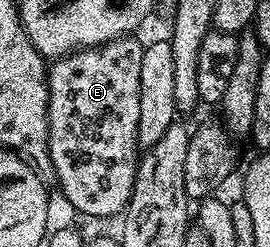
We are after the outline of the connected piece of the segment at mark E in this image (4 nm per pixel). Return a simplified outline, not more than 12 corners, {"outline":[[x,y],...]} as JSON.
{"outline":[[137,37],[53,59],[66,202],[121,215],[138,179]]}

